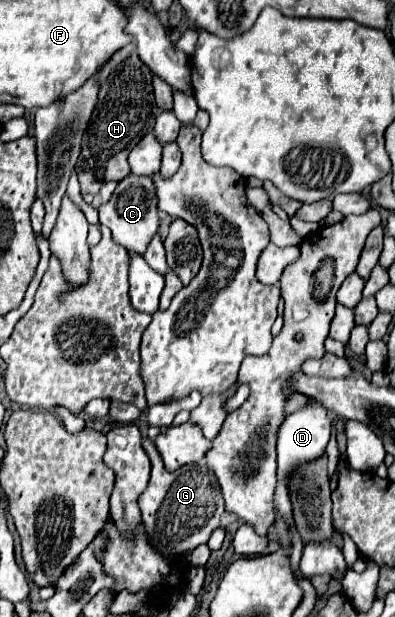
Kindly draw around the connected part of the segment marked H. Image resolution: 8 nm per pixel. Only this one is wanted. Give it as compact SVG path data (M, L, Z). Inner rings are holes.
M131 53L111 71L107 81L101 85L91 123L83 133L81 155L79 163L75 165L75 171L81 183L81 195L87 203L91 203L93 197L99 193L101 183L121 181L131 173L127 157L135 143L139 143L143 135L153 131L155 115L157 105L153 99L153 73L147 65L143 65L137 53Z

